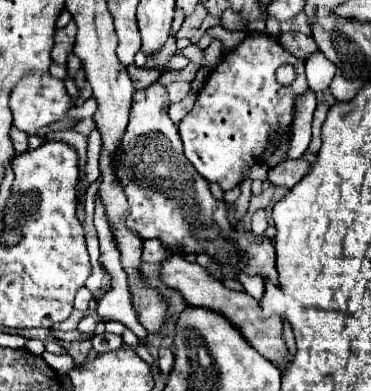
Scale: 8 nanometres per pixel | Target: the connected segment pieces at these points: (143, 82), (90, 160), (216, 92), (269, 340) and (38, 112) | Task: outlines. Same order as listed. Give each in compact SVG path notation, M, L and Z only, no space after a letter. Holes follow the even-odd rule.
M135 68L131 72L131 78L139 88L145 88L151 82L155 82L161 74L163 74L163 70L159 70L159 68Z
M93 130L89 134L89 146L87 146L87 182L95 182L99 178L99 152L101 152L101 134L99 130Z
M249 32L235 50L225 52L221 56L219 64L201 86L193 110L179 124L179 136L183 140L187 160L207 182L217 182L223 190L239 186L245 180L247 170L265 160L265 154L273 146L273 132L281 130L283 134L287 134L295 116L295 100L307 90L309 84L305 80L305 60L299 60L293 54L289 54L273 36L261 32ZM287 62L295 66L297 78L291 86L277 86L275 70Z
M169 256L169 258L165 258L161 262L161 280L163 280L165 286L169 286L173 290L179 290L181 296L187 300L187 304L207 306L207 308L227 316L243 332L243 336L249 340L249 344L255 350L259 350L261 356L265 356L267 360L275 362L279 368L289 360L289 350L287 350L287 344L285 344L285 338L283 338L283 322L281 322L281 318L279 316L263 318L261 316L261 306L251 294L235 292L235 290L225 288L221 284L221 280L213 278L199 264L187 262L183 256Z
M27 74L23 76L21 82L17 82L17 86L11 92L11 102L9 102L11 110L13 110L13 124L15 128L27 132L27 134L35 134L41 128L55 124L59 120L63 120L69 110L73 108L73 102L65 90L65 84L57 78L53 78L51 74Z

